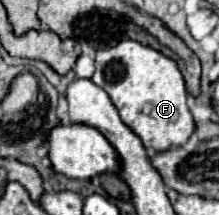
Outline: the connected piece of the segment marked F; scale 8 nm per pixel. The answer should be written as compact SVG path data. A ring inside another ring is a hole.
M122 40L114 48L108 50L98 50L96 52L96 72L92 76L92 82L96 82L100 88L106 90L110 100L120 112L122 122L142 140L144 148L152 148L154 152L164 152L172 146L182 146L188 142L188 138L194 132L194 118L186 106L186 88L184 88L184 78L178 70L178 64L164 56L162 52L144 46L136 40Z

